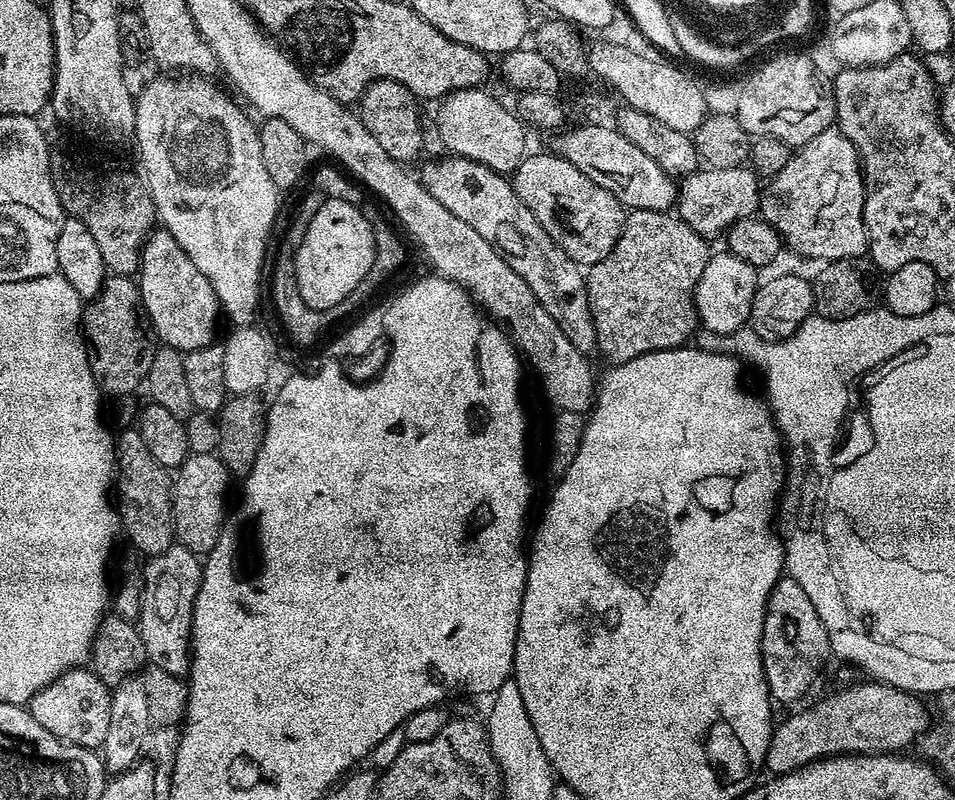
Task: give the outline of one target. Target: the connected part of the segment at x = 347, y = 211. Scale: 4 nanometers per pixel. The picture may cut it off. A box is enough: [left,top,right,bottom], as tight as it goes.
[296,198,376,312]

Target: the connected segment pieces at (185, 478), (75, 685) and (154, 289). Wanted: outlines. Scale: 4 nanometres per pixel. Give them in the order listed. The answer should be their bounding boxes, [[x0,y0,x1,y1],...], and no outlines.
[[172,452,230,554],[26,666,111,750],[138,230,222,353]]

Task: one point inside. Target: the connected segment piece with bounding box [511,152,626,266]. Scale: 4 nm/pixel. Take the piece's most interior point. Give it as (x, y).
(585, 220)

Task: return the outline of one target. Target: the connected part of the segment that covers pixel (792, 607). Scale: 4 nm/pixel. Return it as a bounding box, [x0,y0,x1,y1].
[762,574,829,704]

